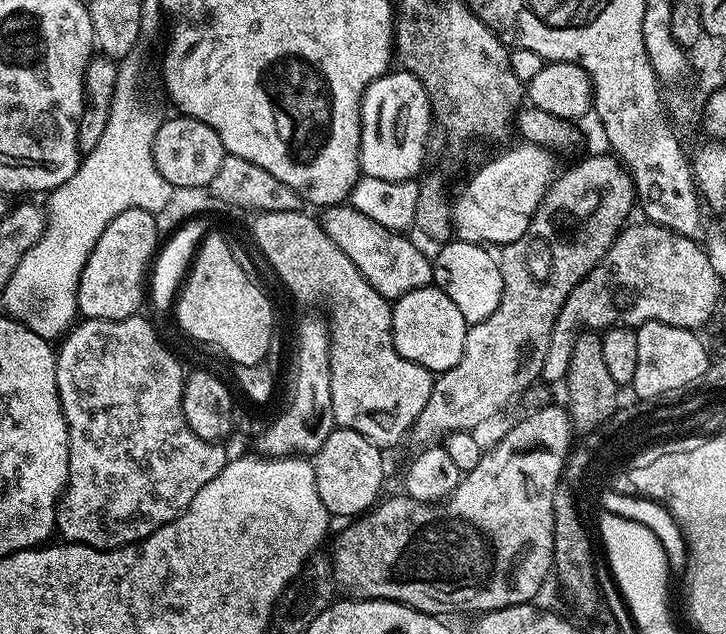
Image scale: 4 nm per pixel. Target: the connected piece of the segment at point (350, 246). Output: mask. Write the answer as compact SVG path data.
M351 203L333 204L323 209L324 216L319 217L324 233L354 262L354 266L390 302L410 294L410 290L426 288L432 284L432 262L429 253L424 253L407 235L386 230L378 222L370 222L366 214L354 210Z

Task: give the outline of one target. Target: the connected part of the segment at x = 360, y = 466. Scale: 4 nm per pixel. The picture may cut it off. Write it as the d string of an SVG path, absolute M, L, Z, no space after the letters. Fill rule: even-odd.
M339 426L322 442L322 446L314 453L314 478L318 482L318 498L322 498L322 506L326 506L329 517L348 516L347 518L359 518L369 511L381 499L380 487L384 484L384 456L385 453L370 443L362 434L358 434L349 428Z

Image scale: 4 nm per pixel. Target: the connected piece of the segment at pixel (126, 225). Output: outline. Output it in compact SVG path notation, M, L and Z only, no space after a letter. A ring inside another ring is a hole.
M123 212L102 230L102 238L88 255L86 266L82 270L82 278L78 282L78 302L76 303L79 315L90 320L121 320L137 315L141 311L140 303L146 300L146 277L150 272L150 265L158 252L156 242L157 217L151 212Z

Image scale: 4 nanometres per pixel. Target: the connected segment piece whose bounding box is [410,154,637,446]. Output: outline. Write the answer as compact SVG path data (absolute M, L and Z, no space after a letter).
M607 154L608 156L588 156L585 158L585 160L580 160L577 162L576 165L573 166L573 168L568 168L559 173L557 175L556 179L552 181L552 185L548 188L548 193L544 195L542 198L542 202L538 206L538 210L534 214L534 218L530 222L530 226L526 230L526 234L522 234L522 238L518 238L514 242L510 242L509 244L503 245L499 249L498 252L498 259L500 261L500 273L502 274L502 286L504 289L502 290L502 302L498 302L498 310L494 310L494 314L490 314L490 318L486 318L482 322L478 322L477 324L471 325L469 327L468 333L466 334L466 346L462 350L462 358L458 358L458 366L454 366L450 370L446 370L445 372L439 373L433 379L432 381L432 389L430 390L430 402L426 402L426 406L422 406L422 414L418 414L418 418L415 420L414 423L412 423L411 429L410 429L410 436L411 439L417 440L417 445L420 446L432 446L435 445L437 442L443 441L444 437L448 436L452 432L472 432L473 430L476 430L476 427L479 426L479 424L484 424L487 422L488 419L491 418L491 416L496 416L499 414L500 411L503 410L504 407L507 406L508 403L511 402L512 399L519 397L521 393L523 393L524 389L532 387L533 384L537 383L541 379L540 371L542 370L542 362L546 358L546 350L550 346L550 334L554 330L554 322L558 318L558 314L562 310L562 306L566 302L566 298L570 294L570 290L574 290L574 286L578 286L578 282L582 282L582 278L586 278L586 274L590 274L590 270L594 270L594 266L600 261L602 257L606 254L606 250L610 250L610 246L613 242L616 241L617 236L620 235L622 229L629 223L630 217L628 215L631 214L632 208L634 212L634 205L637 203L636 198L636 187L632 184L632 175L629 174L628 169L624 167L624 165L620 162L619 159L615 155Z

